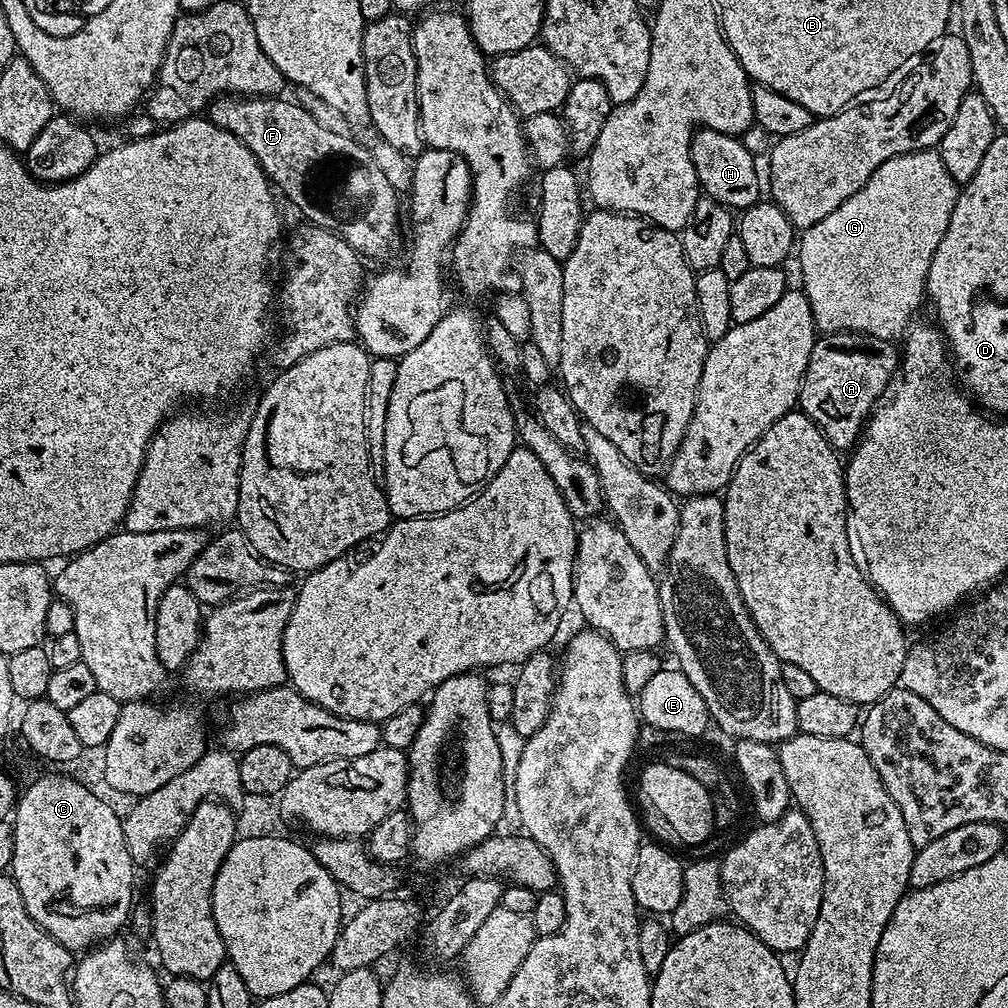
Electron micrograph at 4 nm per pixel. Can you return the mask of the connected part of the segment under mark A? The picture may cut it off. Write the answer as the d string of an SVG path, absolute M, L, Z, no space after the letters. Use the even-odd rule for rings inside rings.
M830 332L821 335L816 341L816 349L810 354L810 362L800 384L799 411L806 413L824 431L824 437L833 448L851 449L859 441L862 429L878 401L897 379L901 359L897 345L890 340L874 338L861 332ZM852 352L864 352L864 360L848 360Z

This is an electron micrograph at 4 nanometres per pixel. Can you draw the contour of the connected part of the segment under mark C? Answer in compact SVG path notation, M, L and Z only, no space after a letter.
M52 770L49 776L40 776L28 785L23 785L19 793L14 815L11 817L14 854L10 865L12 881L26 902L26 910L46 934L50 934L62 946L80 954L93 946L99 946L113 939L114 932L108 928L88 928L105 920L112 924L115 920L129 919L134 907L132 901L132 871L134 865L130 850L126 850L126 838L122 834L124 825L121 813L115 812L96 792L91 792L84 784L59 776Z

